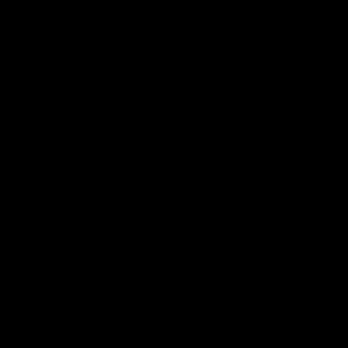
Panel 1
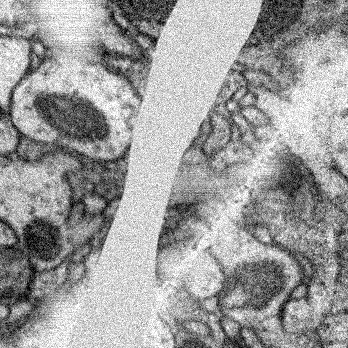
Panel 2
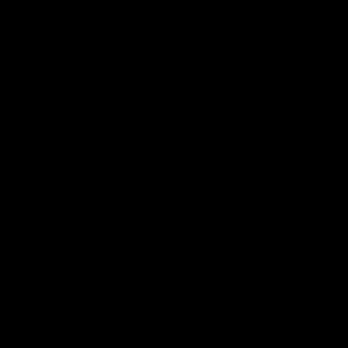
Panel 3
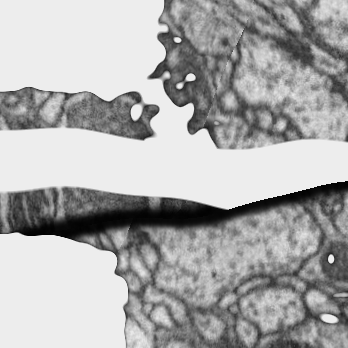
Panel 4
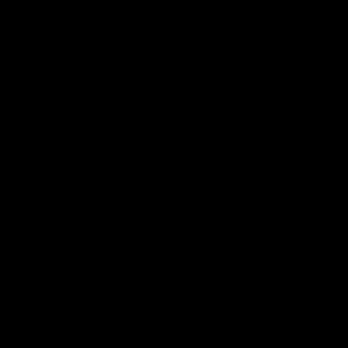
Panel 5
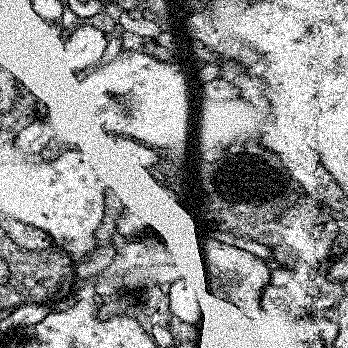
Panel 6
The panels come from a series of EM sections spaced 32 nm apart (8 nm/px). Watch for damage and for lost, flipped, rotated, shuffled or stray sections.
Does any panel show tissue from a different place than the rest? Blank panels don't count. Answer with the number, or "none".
4

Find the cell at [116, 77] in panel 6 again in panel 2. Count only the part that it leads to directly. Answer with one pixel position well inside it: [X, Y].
[69, 102]

